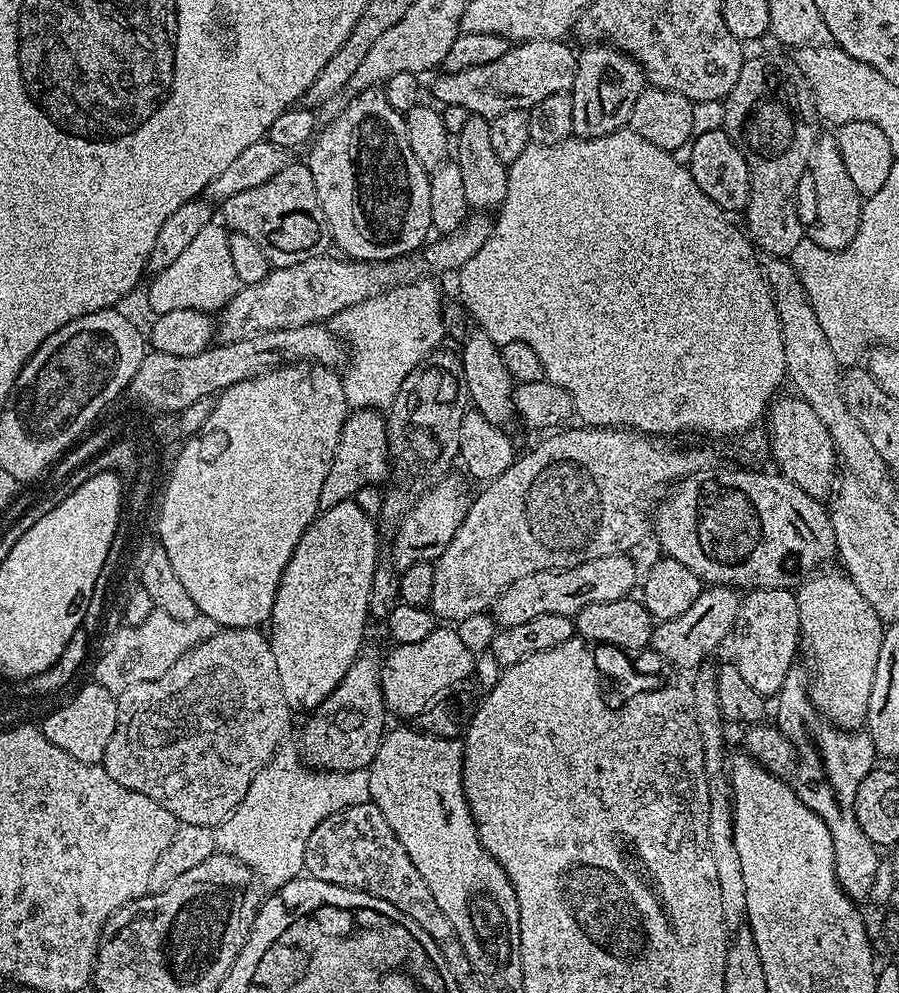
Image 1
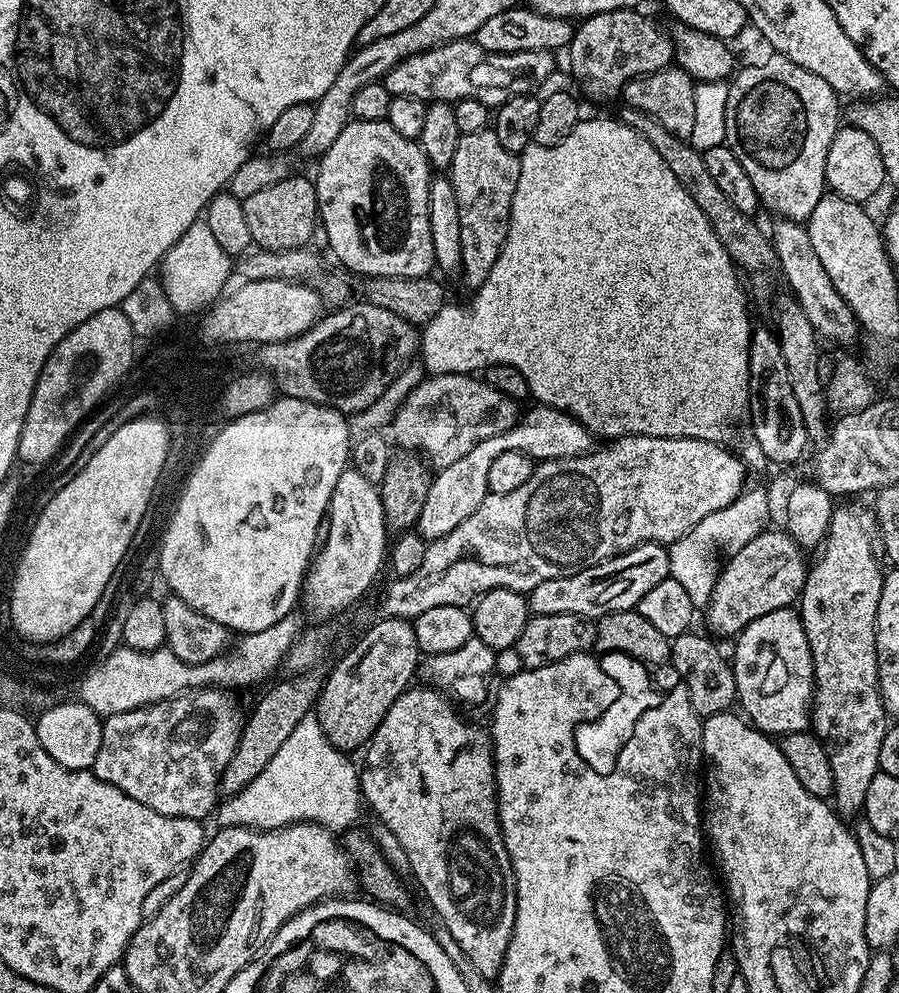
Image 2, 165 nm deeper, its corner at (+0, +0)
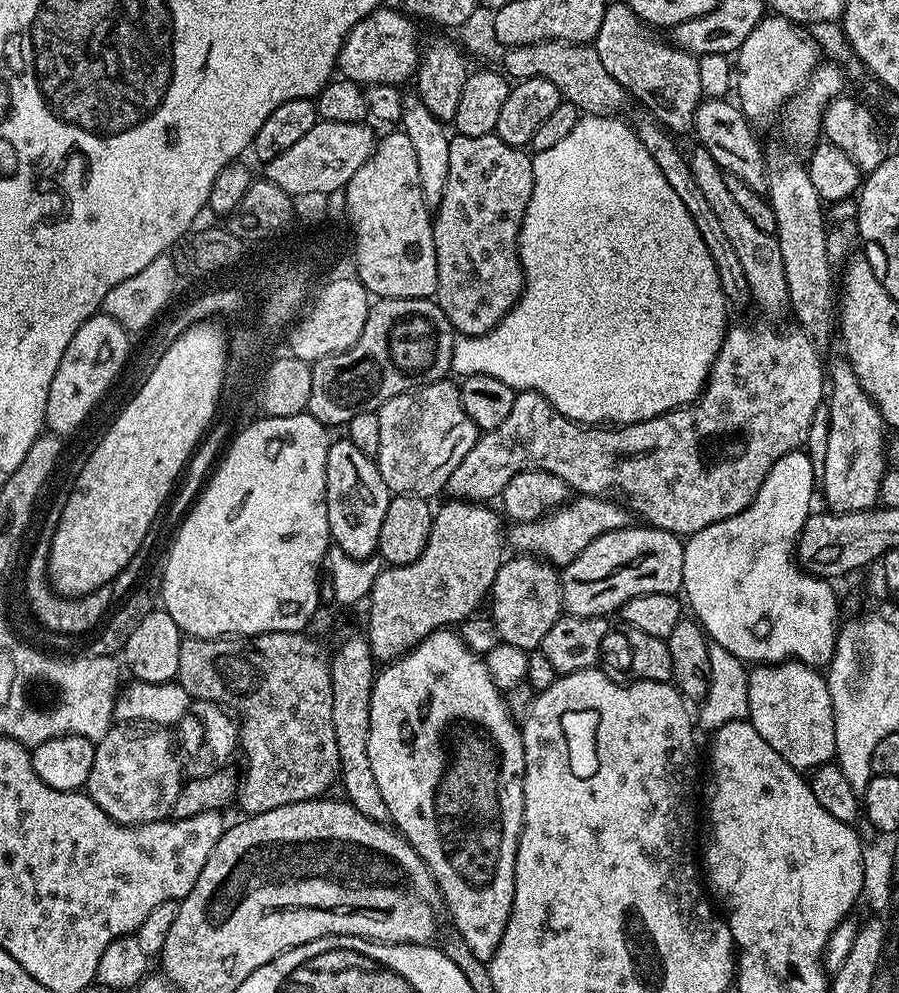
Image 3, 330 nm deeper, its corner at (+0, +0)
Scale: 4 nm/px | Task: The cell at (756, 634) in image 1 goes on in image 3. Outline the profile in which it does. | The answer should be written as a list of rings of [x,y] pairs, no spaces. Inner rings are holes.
[[[785,660],[783,664],[753,667],[748,673],[747,719],[765,742],[797,770],[820,768],[836,755],[828,681],[816,672],[811,664]]]

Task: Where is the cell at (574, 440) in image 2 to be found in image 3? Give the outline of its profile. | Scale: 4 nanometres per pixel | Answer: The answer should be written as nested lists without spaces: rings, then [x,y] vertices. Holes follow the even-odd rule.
[[[733,323],[729,327],[728,331],[724,333],[724,344],[721,346],[718,352],[718,358],[714,362],[714,366],[710,374],[708,375],[708,383],[704,385],[704,391],[700,393],[698,399],[687,405],[681,406],[679,408],[674,408],[670,412],[664,412],[660,416],[654,417],[652,420],[647,420],[641,424],[626,424],[623,426],[581,426],[575,424],[572,420],[567,420],[562,414],[558,414],[558,410],[554,410],[554,406],[550,406],[550,402],[546,402],[546,398],[539,396],[537,392],[522,392],[517,391],[516,397],[514,398],[514,407],[510,409],[510,415],[507,416],[502,422],[502,426],[498,426],[494,430],[483,433],[480,439],[477,440],[476,445],[470,450],[470,454],[466,454],[466,458],[462,458],[462,462],[458,462],[458,467],[454,470],[454,474],[450,474],[450,478],[446,481],[446,492],[449,497],[455,498],[457,500],[470,500],[473,502],[492,502],[492,499],[503,497],[504,491],[506,490],[506,482],[510,482],[510,478],[514,478],[514,474],[519,472],[549,472],[554,474],[558,478],[562,478],[568,483],[569,489],[575,490],[577,493],[583,494],[585,496],[602,496],[607,497],[609,494],[616,494],[612,492],[621,492],[625,496],[623,499],[628,501],[629,507],[635,512],[640,512],[640,516],[645,525],[661,528],[663,532],[672,532],[675,536],[681,538],[687,538],[694,535],[698,530],[706,530],[706,526],[714,526],[714,522],[722,522],[722,518],[730,518],[734,514],[738,514],[742,510],[746,510],[746,506],[750,506],[750,502],[758,494],[758,490],[762,486],[762,482],[766,478],[766,474],[770,474],[770,468],[774,466],[774,462],[778,462],[778,458],[782,458],[782,454],[790,454],[791,452],[797,451],[807,441],[808,431],[810,426],[814,422],[814,414],[819,408],[825,403],[826,400],[826,364],[820,361],[820,356],[822,356],[821,349],[817,348],[815,344],[812,343],[812,339],[808,337],[802,331],[793,330],[793,332],[779,332],[776,328],[763,328],[762,325],[756,324],[753,328],[747,328],[744,324]]]

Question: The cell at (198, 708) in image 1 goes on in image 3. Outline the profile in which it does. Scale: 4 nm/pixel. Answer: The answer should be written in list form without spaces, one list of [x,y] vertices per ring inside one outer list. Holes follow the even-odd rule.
[[[117,723],[109,728],[107,734],[96,744],[94,766],[90,766],[86,791],[88,797],[115,823],[155,824],[157,820],[165,819],[171,813],[181,785],[182,764],[174,751],[174,740],[167,727]]]

